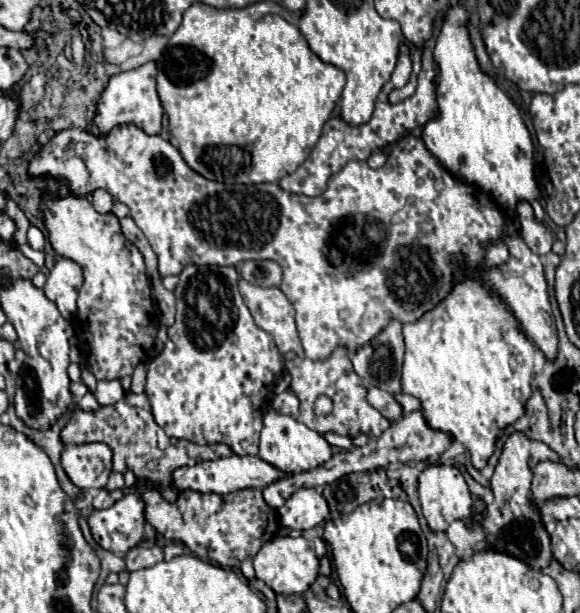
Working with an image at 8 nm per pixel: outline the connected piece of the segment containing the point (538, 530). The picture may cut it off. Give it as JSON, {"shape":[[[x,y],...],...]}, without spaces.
{"shape":[[[513,432],[507,438],[507,442],[503,444],[503,450],[501,450],[499,464],[497,464],[495,474],[491,478],[491,490],[495,494],[495,502],[487,506],[485,520],[483,520],[483,530],[487,532],[487,546],[489,548],[507,552],[507,554],[527,562],[535,570],[549,566],[549,562],[553,558],[549,534],[543,526],[543,520],[539,516],[539,510],[533,504],[533,496],[529,490],[531,474],[533,474],[531,464],[535,466],[541,460],[563,463],[561,456],[557,456],[557,452],[553,452],[547,444],[531,440],[523,432]]]}

